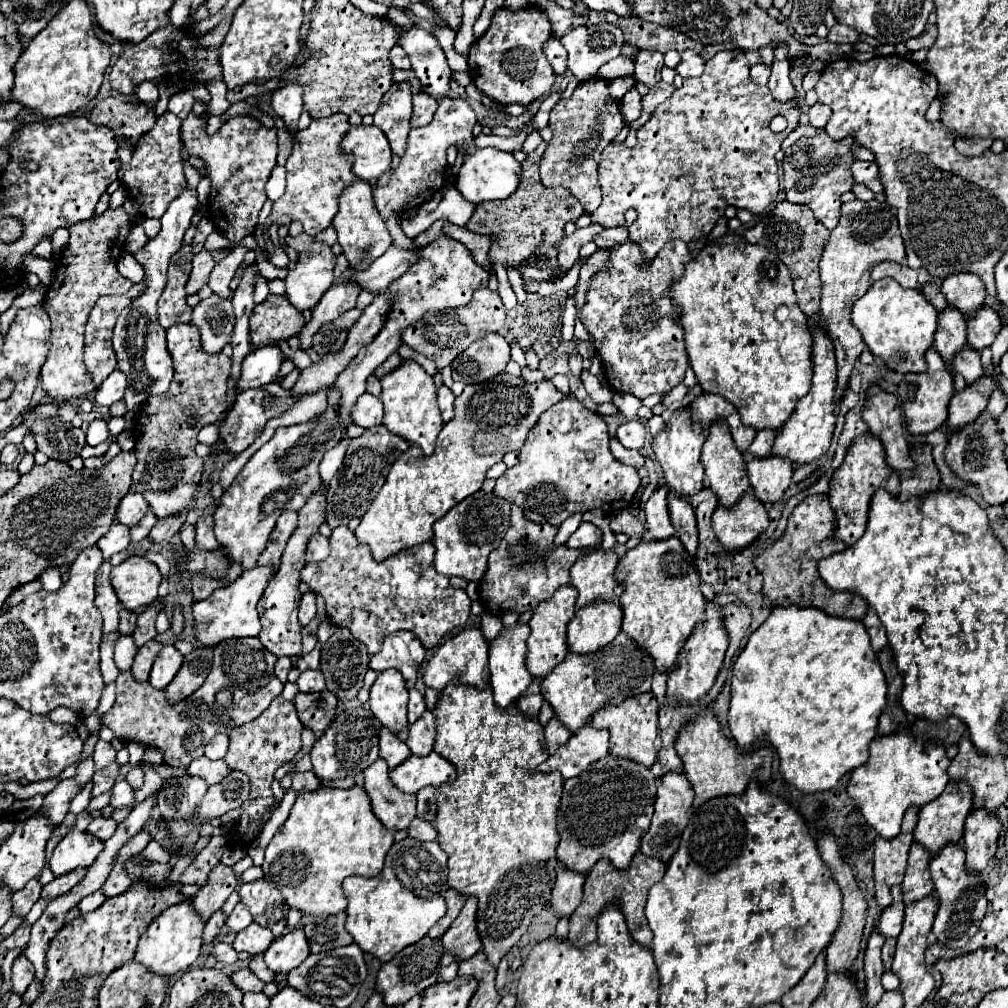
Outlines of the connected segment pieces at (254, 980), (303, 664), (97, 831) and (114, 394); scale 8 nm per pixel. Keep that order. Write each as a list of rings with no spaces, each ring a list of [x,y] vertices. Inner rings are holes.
[[[238,969],[230,975],[230,979],[240,991],[262,991],[264,989],[264,983],[250,969]]]
[[[316,643],[316,647],[314,647],[310,653],[302,655],[302,657],[298,659],[296,667],[298,667],[300,671],[306,671],[306,669],[318,669],[318,665],[320,665],[320,651],[322,651],[322,643]]]
[[[100,817],[100,819],[94,819],[94,821],[88,825],[88,833],[92,833],[94,837],[98,837],[100,841],[106,841],[106,839],[110,839],[110,837],[114,835],[116,827],[118,827],[118,823],[116,823],[114,819],[104,819],[104,817]]]
[[[114,371],[106,377],[106,381],[96,389],[96,403],[100,407],[110,407],[112,403],[120,401],[124,395],[124,387],[126,387],[126,377],[122,371]]]

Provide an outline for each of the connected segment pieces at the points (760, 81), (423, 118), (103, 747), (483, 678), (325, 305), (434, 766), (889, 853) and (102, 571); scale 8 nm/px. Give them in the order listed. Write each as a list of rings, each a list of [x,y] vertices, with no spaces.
[[[758,61],[758,63],[754,63],[752,69],[750,69],[750,77],[752,77],[752,81],[754,81],[756,85],[766,85],[766,83],[768,83],[768,77],[770,77],[770,67],[764,65],[762,61]]]
[[[418,93],[412,97],[412,105],[414,105],[414,111],[412,111],[412,119],[410,119],[410,125],[412,127],[424,127],[432,121],[436,109],[438,109],[438,101],[434,97],[430,97],[428,93]]]
[[[98,741],[96,751],[94,751],[92,759],[94,759],[96,771],[98,771],[98,769],[102,769],[102,767],[110,765],[112,761],[116,761],[116,751],[112,749],[112,745],[110,745],[110,743],[106,743],[106,741]]]
[[[472,625],[464,631],[460,631],[456,637],[448,639],[444,645],[440,645],[436,649],[434,657],[426,665],[426,673],[422,677],[424,683],[436,691],[442,691],[446,687],[446,683],[458,675],[464,685],[484,687],[488,681],[488,675],[490,675],[490,671],[488,671],[488,647],[490,645],[480,629],[480,625]]]
[[[338,281],[338,285],[330,287],[328,293],[324,293],[324,297],[312,309],[312,319],[298,333],[300,349],[308,353],[312,349],[312,337],[316,335],[318,327],[322,323],[328,323],[330,319],[336,319],[344,311],[352,309],[356,305],[358,293],[360,293],[360,287],[354,285],[354,283],[342,283],[342,281]]]
[[[432,751],[426,757],[408,757],[404,763],[390,771],[390,777],[402,793],[418,793],[426,785],[438,787],[442,783],[454,781],[456,769],[452,763]]]
[[[910,807],[902,821],[902,831],[894,839],[876,837],[874,841],[874,881],[876,881],[876,899],[884,909],[892,903],[890,887],[900,885],[906,871],[908,849],[912,845],[912,831],[918,821],[918,807]]]
[[[106,559],[96,573],[96,607],[104,617],[104,635],[118,629],[118,611],[122,609],[112,583],[110,583],[110,559]]]

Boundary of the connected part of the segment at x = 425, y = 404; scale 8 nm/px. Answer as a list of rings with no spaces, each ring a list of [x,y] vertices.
[[[404,359],[400,369],[394,369],[392,373],[384,375],[380,381],[382,381],[380,401],[384,405],[384,427],[404,437],[408,443],[420,445],[424,455],[430,455],[434,451],[436,437],[444,425],[436,401],[434,379],[414,359]]]

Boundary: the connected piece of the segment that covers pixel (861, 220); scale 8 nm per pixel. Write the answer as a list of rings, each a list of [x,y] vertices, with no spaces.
[[[850,201],[842,203],[842,215],[834,231],[830,231],[828,243],[824,245],[822,259],[820,259],[820,279],[822,279],[822,301],[820,301],[820,315],[824,321],[824,329],[828,331],[834,349],[836,349],[836,363],[838,363],[838,385],[836,385],[836,401],[840,401],[844,389],[848,387],[850,371],[858,361],[860,353],[866,349],[866,343],[860,331],[852,325],[850,313],[852,305],[858,301],[860,295],[866,293],[870,287],[870,269],[882,261],[904,261],[904,241],[898,231],[896,209],[888,207],[880,201]]]

